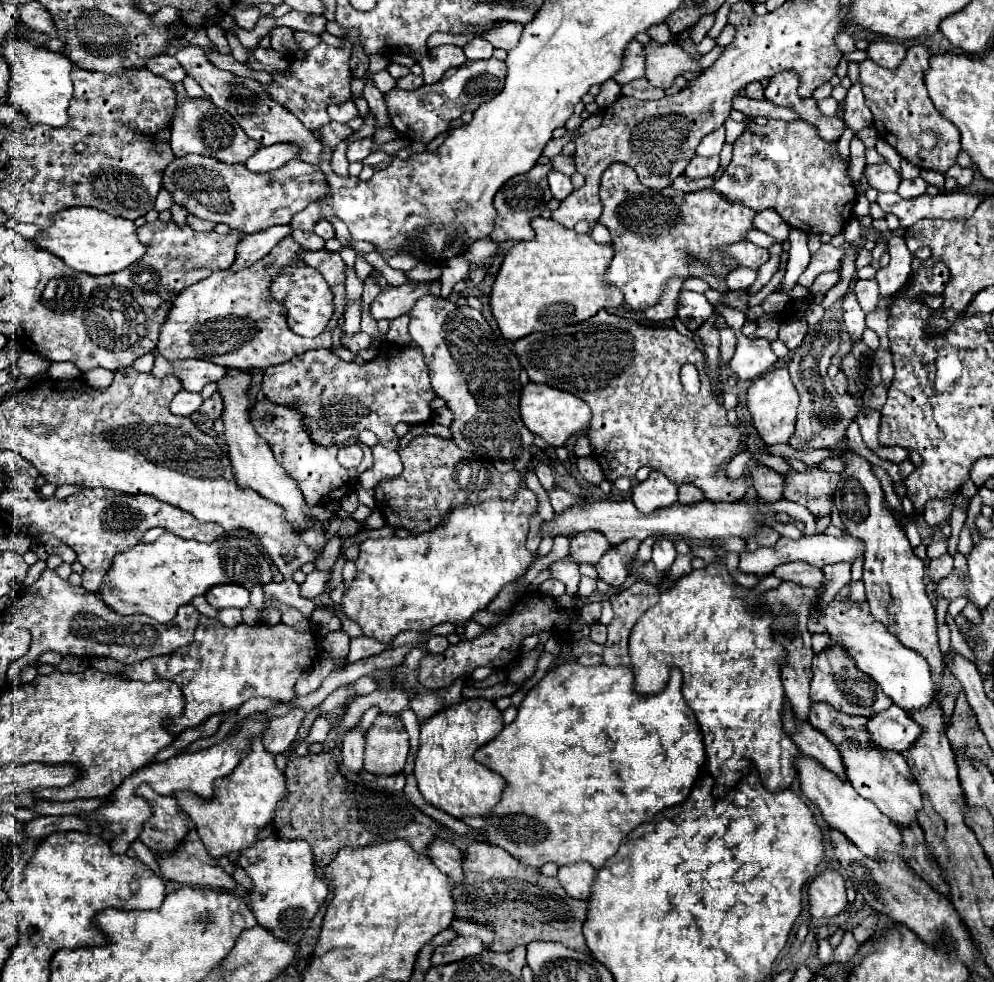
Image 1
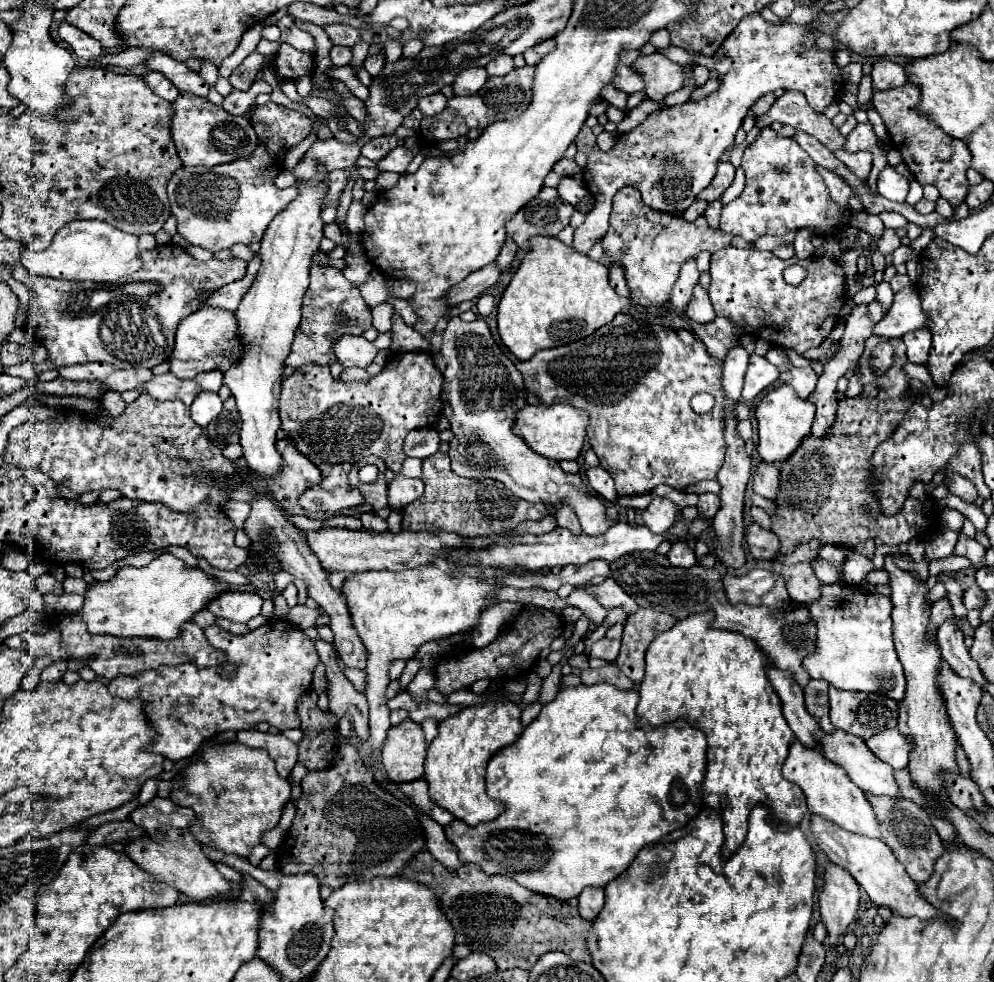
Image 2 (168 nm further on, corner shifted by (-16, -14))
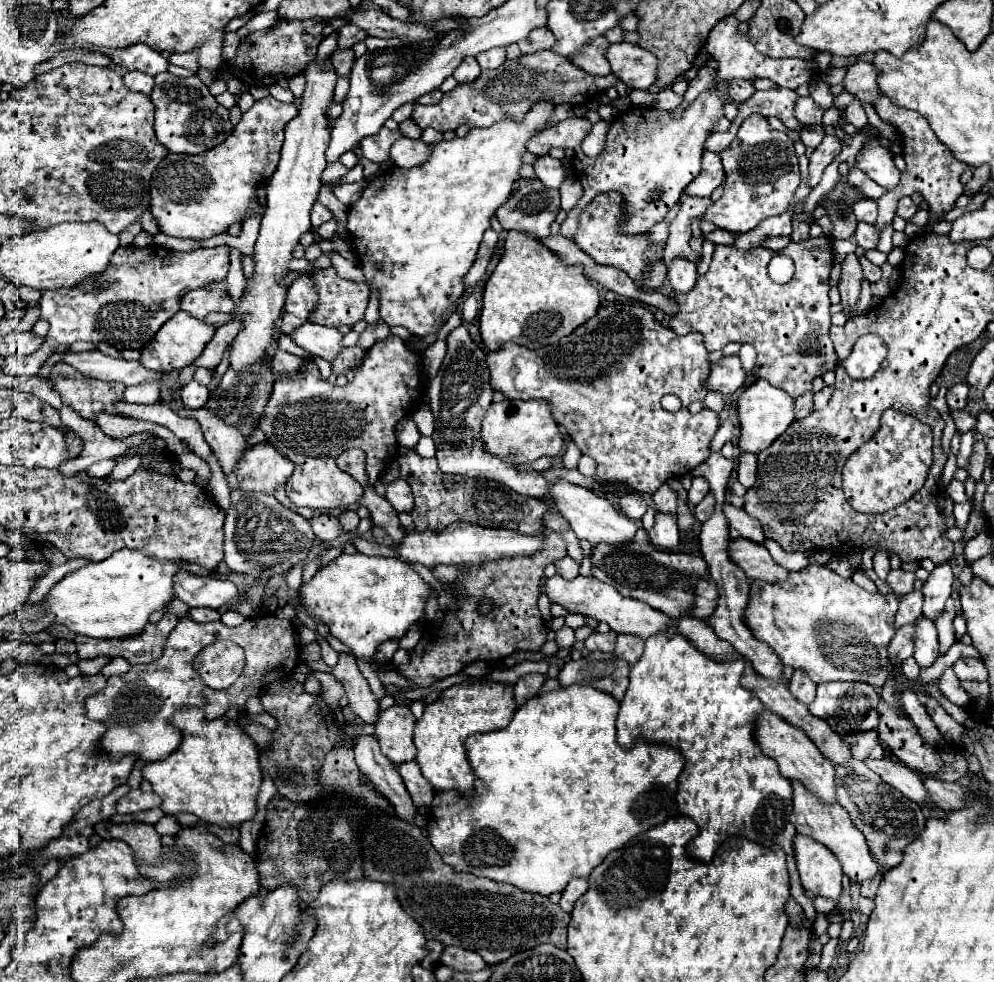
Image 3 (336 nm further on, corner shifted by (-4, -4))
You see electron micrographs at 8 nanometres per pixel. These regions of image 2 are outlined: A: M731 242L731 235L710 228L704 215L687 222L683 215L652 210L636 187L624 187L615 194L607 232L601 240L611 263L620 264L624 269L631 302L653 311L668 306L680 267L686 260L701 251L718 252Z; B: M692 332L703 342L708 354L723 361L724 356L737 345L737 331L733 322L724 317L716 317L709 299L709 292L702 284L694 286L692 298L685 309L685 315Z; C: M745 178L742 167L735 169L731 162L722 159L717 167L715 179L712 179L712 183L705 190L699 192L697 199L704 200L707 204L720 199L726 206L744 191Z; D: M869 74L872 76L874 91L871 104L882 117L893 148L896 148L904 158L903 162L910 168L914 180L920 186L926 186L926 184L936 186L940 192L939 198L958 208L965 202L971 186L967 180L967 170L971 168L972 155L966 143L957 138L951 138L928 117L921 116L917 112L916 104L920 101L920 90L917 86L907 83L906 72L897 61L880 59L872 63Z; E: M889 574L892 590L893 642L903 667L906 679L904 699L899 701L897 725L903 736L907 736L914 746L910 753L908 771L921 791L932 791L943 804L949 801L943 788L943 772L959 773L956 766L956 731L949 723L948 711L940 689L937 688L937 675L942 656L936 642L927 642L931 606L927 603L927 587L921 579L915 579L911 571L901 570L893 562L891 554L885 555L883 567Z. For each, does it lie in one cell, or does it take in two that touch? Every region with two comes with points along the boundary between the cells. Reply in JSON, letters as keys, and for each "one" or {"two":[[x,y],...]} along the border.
{"A":"one","B":{"two":[[717,317],[705,323],[687,319]]},"C":{"two":[[735,169],[733,172],[734,178],[720,198]]},"D":{"two":[[906,83],[890,89],[874,91]]},"E":"one"}

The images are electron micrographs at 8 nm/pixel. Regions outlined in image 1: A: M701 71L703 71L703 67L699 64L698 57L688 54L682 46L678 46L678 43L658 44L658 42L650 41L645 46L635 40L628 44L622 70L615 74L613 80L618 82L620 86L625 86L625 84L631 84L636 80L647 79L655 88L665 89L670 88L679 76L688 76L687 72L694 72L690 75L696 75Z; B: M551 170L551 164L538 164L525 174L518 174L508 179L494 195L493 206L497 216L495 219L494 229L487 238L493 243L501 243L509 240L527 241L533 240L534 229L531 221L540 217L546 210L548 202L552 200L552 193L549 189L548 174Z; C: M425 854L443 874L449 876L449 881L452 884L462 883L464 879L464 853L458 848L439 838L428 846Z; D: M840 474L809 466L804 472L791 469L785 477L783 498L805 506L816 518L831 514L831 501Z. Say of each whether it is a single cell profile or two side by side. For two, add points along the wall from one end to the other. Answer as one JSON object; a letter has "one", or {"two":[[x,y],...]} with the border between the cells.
{"A":{"two":[[645,46],[645,62],[646,78]]},"B":"one","C":"one","D":"one"}

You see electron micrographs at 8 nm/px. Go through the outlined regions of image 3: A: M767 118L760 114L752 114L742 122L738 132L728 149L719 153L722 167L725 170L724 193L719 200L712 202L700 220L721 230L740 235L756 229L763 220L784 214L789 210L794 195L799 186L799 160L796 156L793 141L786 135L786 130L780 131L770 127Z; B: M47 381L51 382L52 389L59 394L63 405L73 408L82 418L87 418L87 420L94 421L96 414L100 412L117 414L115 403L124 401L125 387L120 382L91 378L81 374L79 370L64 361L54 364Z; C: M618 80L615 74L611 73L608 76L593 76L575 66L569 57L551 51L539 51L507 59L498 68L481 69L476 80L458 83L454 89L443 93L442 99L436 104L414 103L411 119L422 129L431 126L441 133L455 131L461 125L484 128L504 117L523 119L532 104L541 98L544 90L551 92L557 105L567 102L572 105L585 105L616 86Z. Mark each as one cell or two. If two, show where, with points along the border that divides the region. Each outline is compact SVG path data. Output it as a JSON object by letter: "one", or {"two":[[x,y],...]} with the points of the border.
{"A":"one","B":"one","C":"one"}

